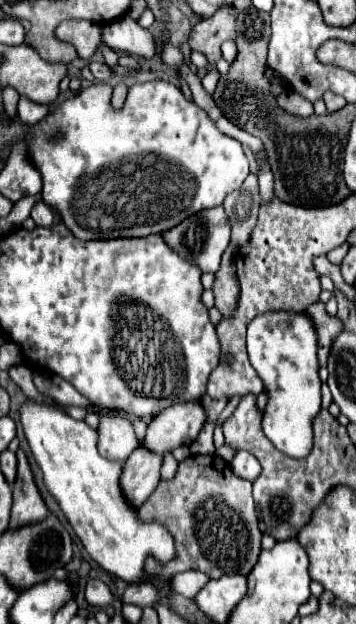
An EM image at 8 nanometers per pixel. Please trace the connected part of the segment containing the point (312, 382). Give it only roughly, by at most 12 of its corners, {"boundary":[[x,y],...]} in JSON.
{"boundary":[[306,312],[248,324],[266,438],[306,458],[320,412],[318,336]]}

